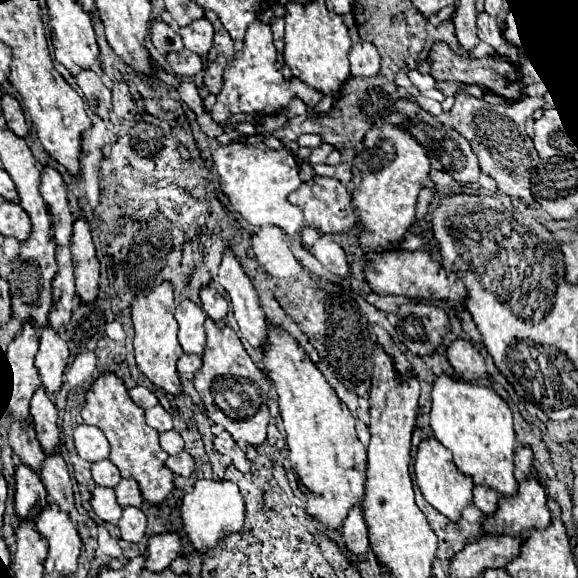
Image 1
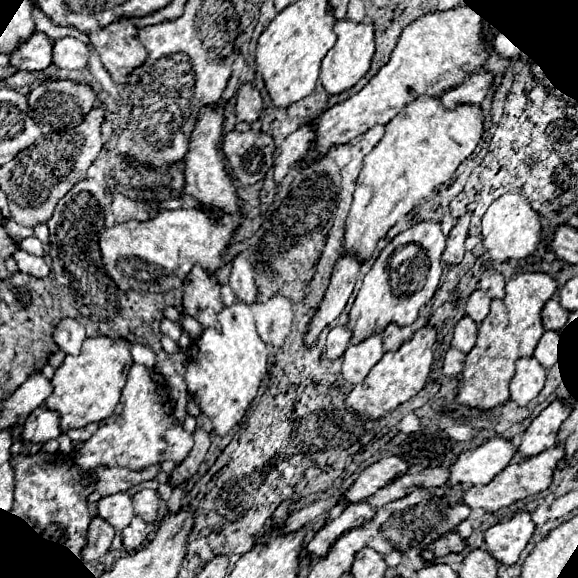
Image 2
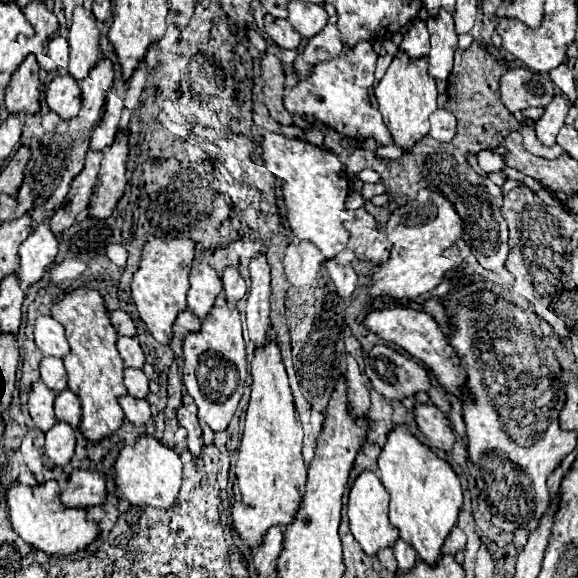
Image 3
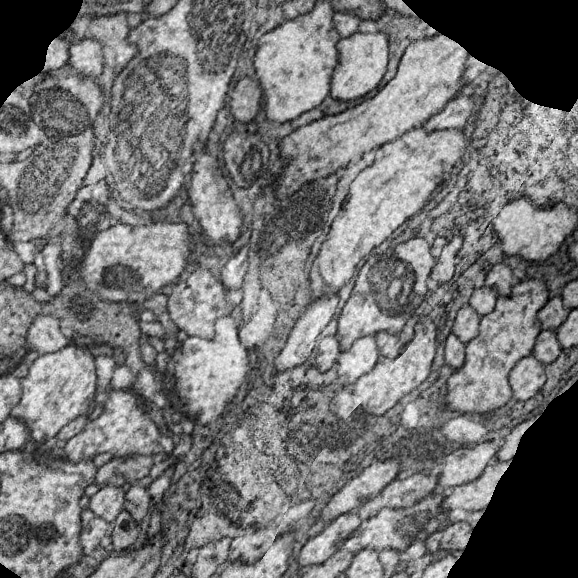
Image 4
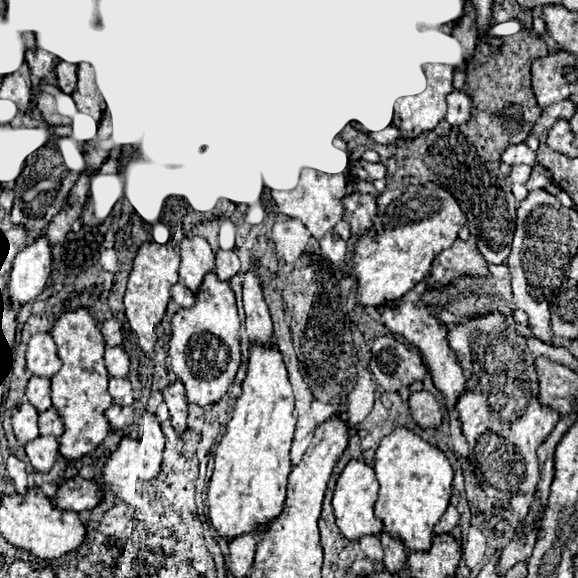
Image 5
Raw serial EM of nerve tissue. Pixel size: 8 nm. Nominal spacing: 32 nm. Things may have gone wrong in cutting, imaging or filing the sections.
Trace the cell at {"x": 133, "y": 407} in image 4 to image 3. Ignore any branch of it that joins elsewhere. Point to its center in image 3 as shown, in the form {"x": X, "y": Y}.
{"x": 340, "y": 98}

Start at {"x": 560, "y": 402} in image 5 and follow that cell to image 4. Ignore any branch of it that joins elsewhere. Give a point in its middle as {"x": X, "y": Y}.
{"x": 112, "y": 33}

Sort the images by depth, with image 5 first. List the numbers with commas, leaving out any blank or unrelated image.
5, 2, 3, 1, 4

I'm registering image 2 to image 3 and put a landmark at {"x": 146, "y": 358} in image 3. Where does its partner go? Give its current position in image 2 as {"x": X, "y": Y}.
{"x": 454, "y": 322}

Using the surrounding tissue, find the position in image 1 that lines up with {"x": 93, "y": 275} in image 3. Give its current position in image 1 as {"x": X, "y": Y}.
{"x": 103, "y": 363}

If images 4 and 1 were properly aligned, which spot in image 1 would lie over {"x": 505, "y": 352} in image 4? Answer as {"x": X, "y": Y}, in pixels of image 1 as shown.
{"x": 121, "y": 437}

